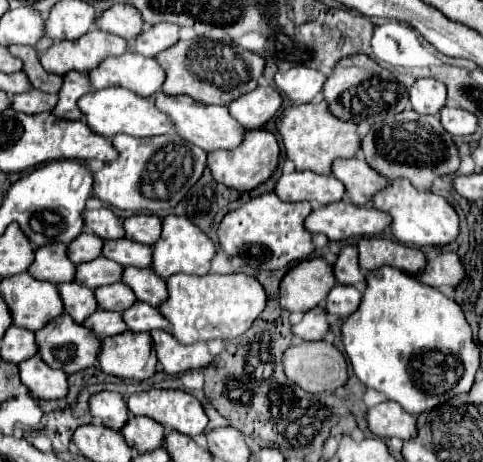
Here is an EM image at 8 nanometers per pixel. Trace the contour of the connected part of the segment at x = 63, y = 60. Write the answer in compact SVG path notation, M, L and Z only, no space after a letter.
M91 30L79 40L55 42L39 60L47 72L67 74L71 70L89 72L109 56L125 54L125 40L103 30Z

